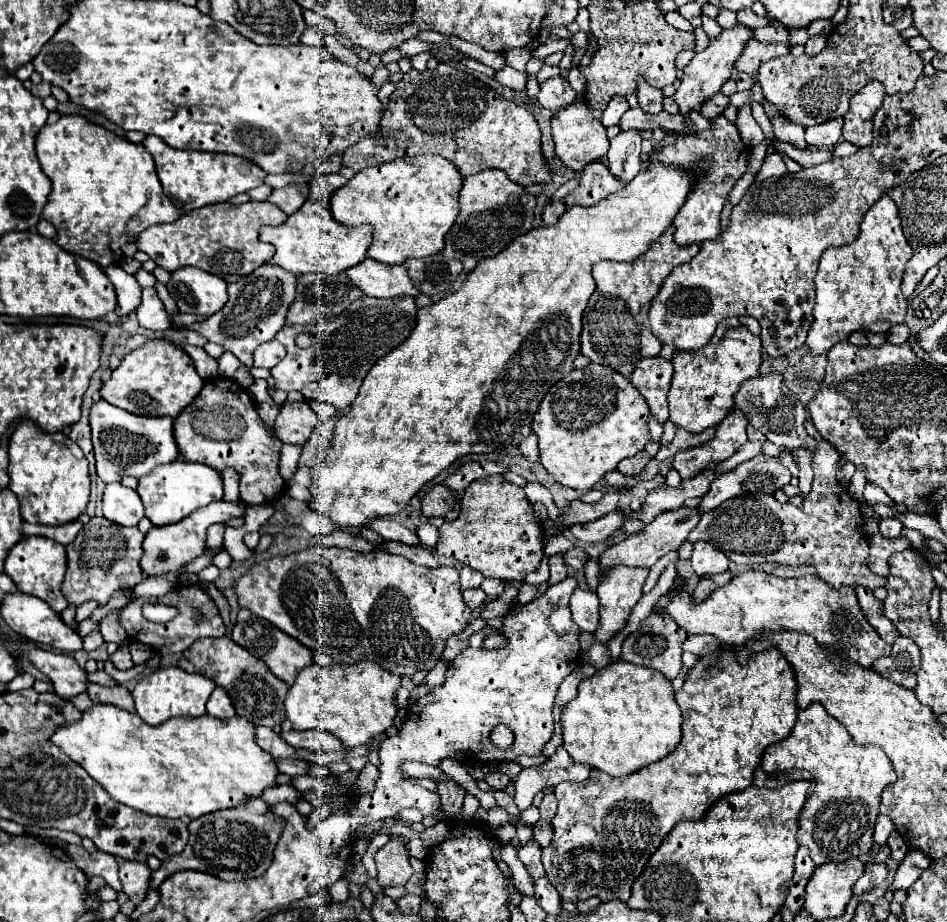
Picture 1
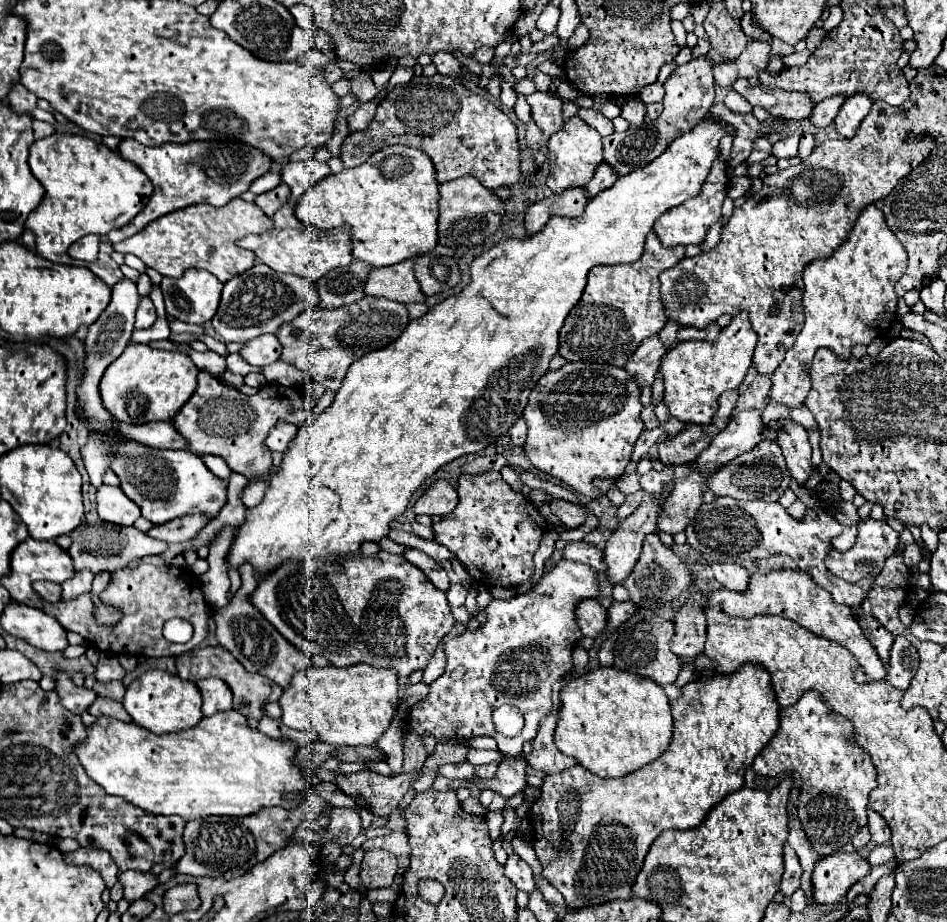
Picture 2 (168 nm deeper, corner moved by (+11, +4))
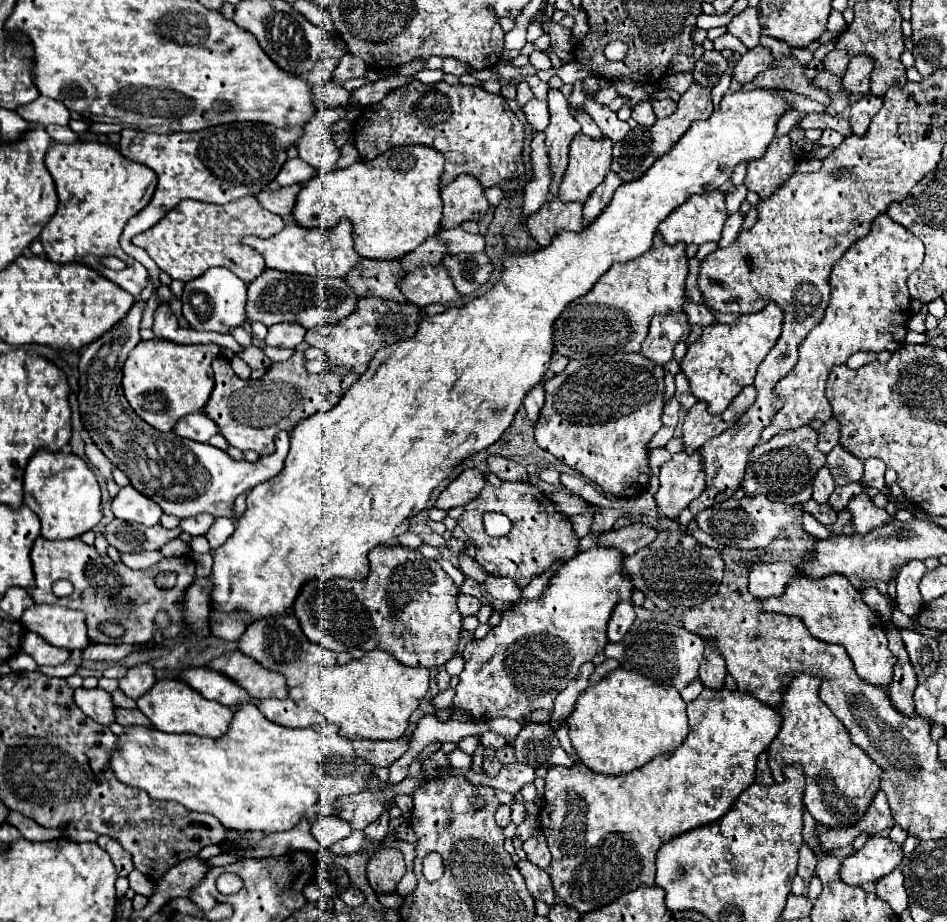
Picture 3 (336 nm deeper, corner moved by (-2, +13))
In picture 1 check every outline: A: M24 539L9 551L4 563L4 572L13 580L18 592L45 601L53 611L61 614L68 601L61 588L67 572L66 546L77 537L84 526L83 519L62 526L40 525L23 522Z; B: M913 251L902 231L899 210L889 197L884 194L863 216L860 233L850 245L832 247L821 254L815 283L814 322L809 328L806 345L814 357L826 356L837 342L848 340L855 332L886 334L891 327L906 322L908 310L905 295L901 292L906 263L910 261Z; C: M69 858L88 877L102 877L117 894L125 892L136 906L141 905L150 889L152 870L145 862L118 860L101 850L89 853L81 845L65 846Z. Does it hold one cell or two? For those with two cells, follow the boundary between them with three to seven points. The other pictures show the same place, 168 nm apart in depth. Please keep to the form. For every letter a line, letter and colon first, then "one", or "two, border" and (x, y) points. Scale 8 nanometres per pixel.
A: two, border (24, 536), (45, 536), (65, 546)
B: one
C: two, border (120, 860), (118, 877), (123, 891)

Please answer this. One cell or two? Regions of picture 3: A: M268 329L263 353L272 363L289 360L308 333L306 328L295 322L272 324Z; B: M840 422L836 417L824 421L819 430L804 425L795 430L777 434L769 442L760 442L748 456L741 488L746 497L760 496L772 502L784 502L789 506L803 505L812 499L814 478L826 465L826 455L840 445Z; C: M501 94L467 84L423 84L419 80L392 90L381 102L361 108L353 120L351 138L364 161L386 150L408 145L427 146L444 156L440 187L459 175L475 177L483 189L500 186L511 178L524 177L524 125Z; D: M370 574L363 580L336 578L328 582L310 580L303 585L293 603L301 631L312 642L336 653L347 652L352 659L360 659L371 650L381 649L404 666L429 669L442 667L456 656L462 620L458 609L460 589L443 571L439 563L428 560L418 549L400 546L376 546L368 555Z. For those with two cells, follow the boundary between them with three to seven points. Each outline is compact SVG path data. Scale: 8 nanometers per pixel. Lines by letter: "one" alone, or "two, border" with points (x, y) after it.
A: two, border (267, 346), (291, 347), (294, 349)
B: two, border (818, 431), (817, 446), (825, 455)
C: one
D: one

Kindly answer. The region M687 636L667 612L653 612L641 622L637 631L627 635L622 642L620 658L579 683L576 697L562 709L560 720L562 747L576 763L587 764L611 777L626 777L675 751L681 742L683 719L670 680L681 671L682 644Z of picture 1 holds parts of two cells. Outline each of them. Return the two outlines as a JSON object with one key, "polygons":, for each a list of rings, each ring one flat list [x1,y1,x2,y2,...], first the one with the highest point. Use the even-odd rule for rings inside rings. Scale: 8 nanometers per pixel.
{"polygons":[[[653,612,641,622,637,631,627,635,622,642,620,658,625,662,659,671,667,680,672,680,681,671,682,653,684,653,682,644,687,636,688,633,681,629,667,612]],[[618,658,579,683,576,697,562,709,561,728,565,751,576,763,587,764,611,777,626,777,675,751,682,738,682,714,670,680,662,673]]]}

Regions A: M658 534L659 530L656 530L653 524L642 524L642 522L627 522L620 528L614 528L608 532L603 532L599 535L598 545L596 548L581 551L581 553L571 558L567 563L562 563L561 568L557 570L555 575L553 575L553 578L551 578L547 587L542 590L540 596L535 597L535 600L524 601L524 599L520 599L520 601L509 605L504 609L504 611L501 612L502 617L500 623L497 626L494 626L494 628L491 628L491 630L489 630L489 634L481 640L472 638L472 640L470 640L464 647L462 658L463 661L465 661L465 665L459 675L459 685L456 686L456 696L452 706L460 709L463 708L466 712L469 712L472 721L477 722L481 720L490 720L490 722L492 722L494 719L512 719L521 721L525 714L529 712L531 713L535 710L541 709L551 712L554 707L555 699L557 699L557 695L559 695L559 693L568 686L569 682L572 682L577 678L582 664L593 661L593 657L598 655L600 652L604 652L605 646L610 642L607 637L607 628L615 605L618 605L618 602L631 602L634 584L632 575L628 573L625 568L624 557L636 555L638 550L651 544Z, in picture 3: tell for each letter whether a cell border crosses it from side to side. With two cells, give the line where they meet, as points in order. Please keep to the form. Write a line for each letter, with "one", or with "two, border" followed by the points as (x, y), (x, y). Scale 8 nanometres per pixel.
A: two, border (597, 545), (616, 547), (624, 556)

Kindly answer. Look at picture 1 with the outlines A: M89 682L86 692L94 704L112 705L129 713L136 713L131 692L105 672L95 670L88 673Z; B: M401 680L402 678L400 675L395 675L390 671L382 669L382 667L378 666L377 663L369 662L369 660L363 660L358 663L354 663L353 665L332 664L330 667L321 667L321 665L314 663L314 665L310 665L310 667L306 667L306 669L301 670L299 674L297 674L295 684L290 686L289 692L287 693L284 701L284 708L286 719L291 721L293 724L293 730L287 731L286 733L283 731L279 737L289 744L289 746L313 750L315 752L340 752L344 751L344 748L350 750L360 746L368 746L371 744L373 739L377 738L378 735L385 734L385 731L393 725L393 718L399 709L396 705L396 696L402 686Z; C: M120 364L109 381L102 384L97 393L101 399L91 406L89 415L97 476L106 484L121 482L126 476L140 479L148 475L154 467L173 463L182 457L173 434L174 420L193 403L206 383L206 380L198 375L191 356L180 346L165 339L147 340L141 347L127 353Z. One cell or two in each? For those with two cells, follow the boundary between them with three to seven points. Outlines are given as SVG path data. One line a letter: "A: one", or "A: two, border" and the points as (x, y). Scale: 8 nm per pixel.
A: two, border (90, 682), (96, 682), (103, 686), (118, 684)
B: two, border (293, 730), (307, 730), (311, 728), (324, 730), (332, 734), (344, 747)
C: two, border (101, 398), (117, 407), (128, 410), (132, 414), (169, 416), (173, 420)

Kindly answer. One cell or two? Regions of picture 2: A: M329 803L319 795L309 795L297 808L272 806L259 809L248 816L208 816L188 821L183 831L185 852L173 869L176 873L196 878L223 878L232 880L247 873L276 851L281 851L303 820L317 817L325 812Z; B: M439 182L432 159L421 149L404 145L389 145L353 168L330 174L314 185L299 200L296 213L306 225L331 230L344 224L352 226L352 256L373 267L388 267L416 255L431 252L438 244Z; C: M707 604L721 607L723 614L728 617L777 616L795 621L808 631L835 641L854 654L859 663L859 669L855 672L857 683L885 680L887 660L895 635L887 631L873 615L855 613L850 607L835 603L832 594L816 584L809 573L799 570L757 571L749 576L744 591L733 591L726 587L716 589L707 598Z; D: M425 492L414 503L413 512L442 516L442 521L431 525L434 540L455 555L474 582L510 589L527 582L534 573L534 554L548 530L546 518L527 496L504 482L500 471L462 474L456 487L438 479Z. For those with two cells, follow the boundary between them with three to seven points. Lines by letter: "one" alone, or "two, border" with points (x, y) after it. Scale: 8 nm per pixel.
A: one
B: one
C: two, border (855, 613), (854, 617), (861, 631), (873, 644), (877, 655), (886, 664)
D: two, border (455, 487), (458, 502), (452, 512), (442, 516)

